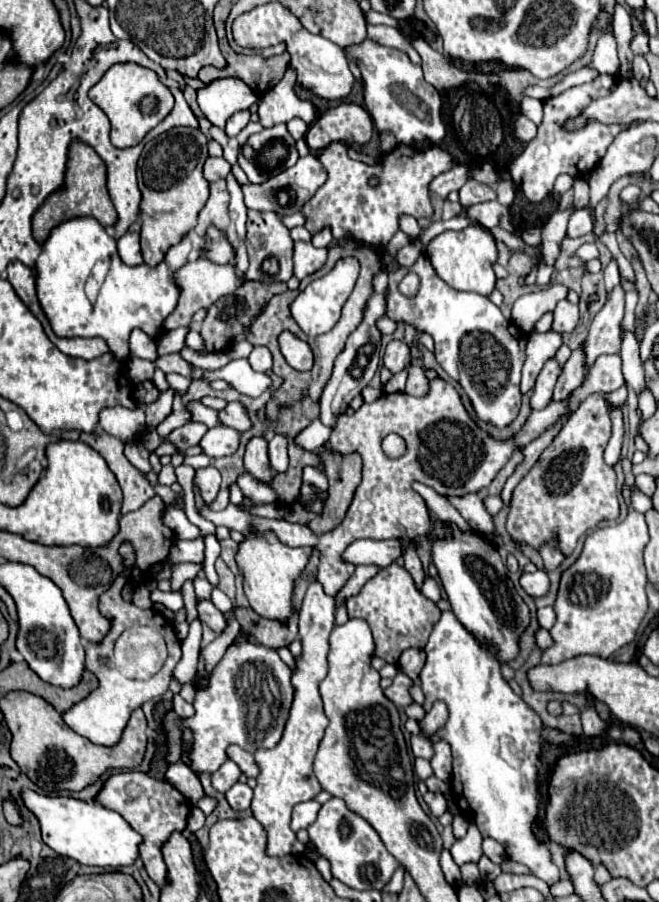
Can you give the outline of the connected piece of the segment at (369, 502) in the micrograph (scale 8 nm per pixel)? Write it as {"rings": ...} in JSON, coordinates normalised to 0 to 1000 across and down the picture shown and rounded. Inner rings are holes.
{"rings":[[[918,392],[912,397],[906,397],[906,401],[900,404],[900,410],[894,410],[894,417],[891,421],[857,443],[857,446],[836,446],[830,452],[824,455],[809,455],[794,472],[794,477],[772,490],[754,490],[748,486],[739,483],[739,479],[733,479],[730,475],[724,475],[724,470],[718,468],[718,463],[706,457],[706,452],[700,450],[700,443],[697,443],[697,437],[690,435],[690,430],[684,426],[678,426],[675,421],[669,419],[660,419],[651,424],[651,435],[645,439],[621,439],[621,437],[612,437],[612,435],[599,435],[599,437],[584,437],[578,441],[572,441],[569,446],[563,448],[551,448],[542,457],[536,457],[533,461],[530,459],[520,459],[514,466],[511,466],[511,475],[505,477],[502,486],[484,494],[475,503],[478,506],[490,506],[493,499],[502,499],[508,503],[536,503],[536,501],[545,501],[548,503],[548,510],[551,510],[551,532],[548,537],[542,539],[539,543],[539,552],[527,565],[527,572],[524,576],[502,590],[490,592],[490,594],[478,594],[469,585],[457,581],[442,581],[436,576],[405,576],[405,574],[393,574],[393,572],[378,572],[372,568],[366,568],[357,559],[347,559],[344,565],[335,565],[335,568],[323,568],[311,561],[311,557],[305,554],[299,541],[296,541],[296,548],[299,548],[299,565],[305,572],[311,572],[314,576],[320,576],[326,583],[344,583],[344,585],[354,585],[354,588],[363,588],[366,592],[378,592],[378,590],[402,590],[402,588],[414,588],[420,592],[420,596],[436,603],[436,605],[478,605],[484,608],[487,612],[487,625],[484,625],[484,634],[481,634],[481,645],[490,650],[493,659],[496,661],[508,661],[511,654],[517,654],[517,650],[530,643],[530,639],[536,636],[539,627],[530,627],[524,623],[517,623],[517,614],[520,610],[542,596],[572,596],[572,599],[590,599],[590,596],[630,596],[636,592],[645,592],[648,585],[651,585],[651,570],[648,570],[648,561],[642,557],[642,552],[627,545],[624,541],[624,534],[627,532],[636,532],[648,539],[657,539],[666,548],[672,550],[700,550],[700,548],[709,548],[709,545],[727,545],[733,539],[742,539],[745,532],[751,530],[751,525],[766,517],[766,512],[772,510],[778,497],[794,497],[800,494],[809,486],[815,486],[830,472],[836,472],[848,461],[854,461],[857,457],[869,457],[879,446],[885,446],[894,437],[900,435],[909,435],[909,437],[924,437],[936,430],[942,430],[948,426],[945,421],[945,415],[942,415],[942,397],[939,392]],[[590,479],[602,479],[605,483],[615,486],[618,490],[618,501],[608,506],[608,508],[587,508],[578,499],[578,488],[590,481]]]}

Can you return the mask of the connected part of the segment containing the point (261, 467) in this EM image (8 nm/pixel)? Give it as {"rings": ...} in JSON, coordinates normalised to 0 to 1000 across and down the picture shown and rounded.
{"rings":[[[384,483],[375,494],[372,494],[372,521],[384,525],[393,534],[411,534],[414,530],[414,519],[408,514],[408,503],[405,503],[405,488],[399,483]]]}

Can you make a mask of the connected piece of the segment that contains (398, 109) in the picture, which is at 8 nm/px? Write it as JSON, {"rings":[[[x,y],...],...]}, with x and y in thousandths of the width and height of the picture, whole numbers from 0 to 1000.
{"rings":[[[551,44],[545,49],[530,49],[524,51],[524,62],[530,67],[536,67],[545,78],[548,78],[548,86],[551,86],[551,106],[554,106],[554,120],[566,131],[569,144],[572,146],[593,146],[599,149],[602,157],[608,160],[642,160],[645,153],[657,160],[666,160],[675,153],[675,137],[669,133],[669,106],[663,100],[657,100],[657,95],[651,95],[642,89],[642,80],[636,71],[627,71],[618,60],[612,60],[608,55],[599,53],[587,53],[578,51],[566,44]]]}

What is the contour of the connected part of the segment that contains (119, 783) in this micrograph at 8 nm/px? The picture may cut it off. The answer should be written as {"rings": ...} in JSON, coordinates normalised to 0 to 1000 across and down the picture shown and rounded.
{"rings":[[[181,856],[181,858],[165,860],[144,887],[150,891],[156,891],[159,896],[181,900],[190,907],[190,911],[217,927],[217,933],[211,936],[214,953],[220,958],[220,965],[223,965],[226,973],[232,978],[238,978],[238,982],[247,982],[250,971],[253,971],[253,962],[250,962],[250,956],[247,956],[244,938],[263,920],[275,922],[281,918],[284,905],[287,905],[287,898],[290,898],[287,887],[272,876],[266,876],[259,869],[226,863],[217,856]]]}

